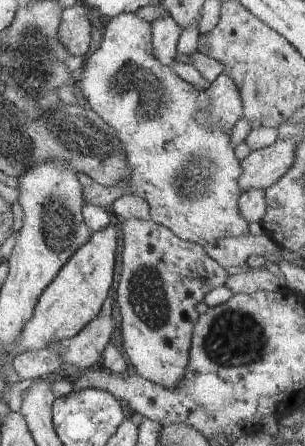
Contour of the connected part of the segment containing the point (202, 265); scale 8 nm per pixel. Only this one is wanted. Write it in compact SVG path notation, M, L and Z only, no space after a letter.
M130 219L123 223L123 266L117 287L117 307L121 314L122 349L135 373L153 383L174 388L184 376L188 364L192 335L196 320L200 317L197 312L198 303L203 297L225 286L229 273L225 268L207 255L202 245L182 240L178 235L165 226L153 220Z

